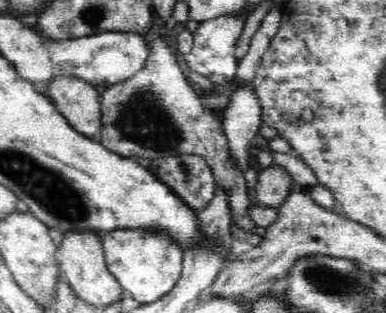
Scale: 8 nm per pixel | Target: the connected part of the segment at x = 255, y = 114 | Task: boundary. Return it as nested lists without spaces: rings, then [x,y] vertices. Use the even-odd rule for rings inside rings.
[[[247,83],[231,91],[230,103],[223,110],[222,128],[241,171],[250,169],[250,147],[258,141],[258,129],[262,124],[261,107],[253,89],[252,83]]]

